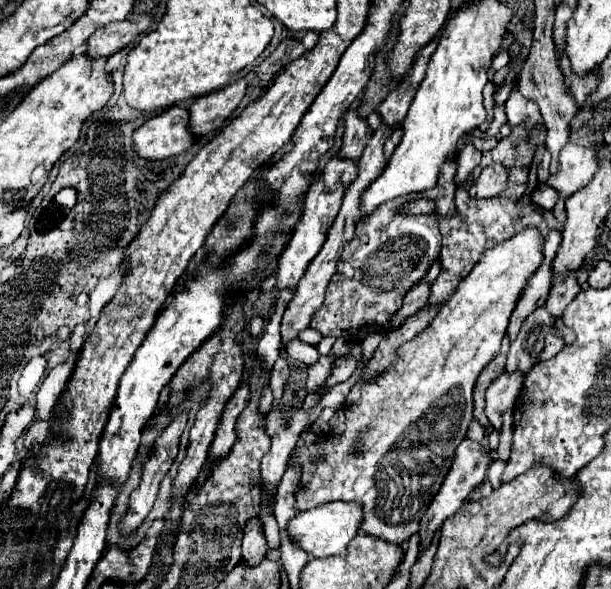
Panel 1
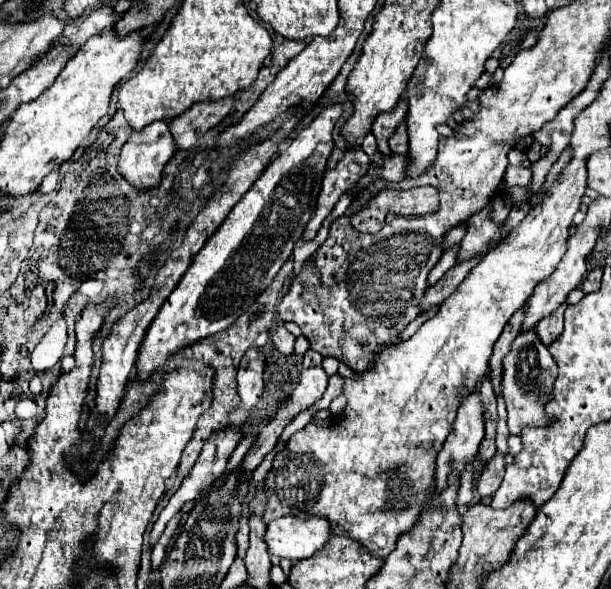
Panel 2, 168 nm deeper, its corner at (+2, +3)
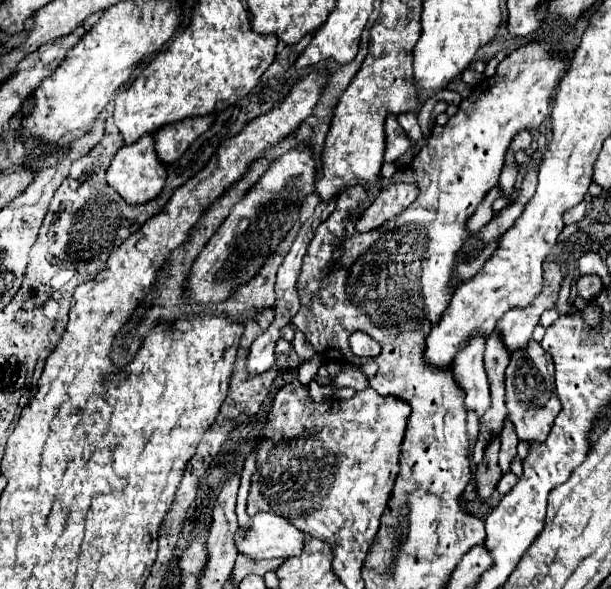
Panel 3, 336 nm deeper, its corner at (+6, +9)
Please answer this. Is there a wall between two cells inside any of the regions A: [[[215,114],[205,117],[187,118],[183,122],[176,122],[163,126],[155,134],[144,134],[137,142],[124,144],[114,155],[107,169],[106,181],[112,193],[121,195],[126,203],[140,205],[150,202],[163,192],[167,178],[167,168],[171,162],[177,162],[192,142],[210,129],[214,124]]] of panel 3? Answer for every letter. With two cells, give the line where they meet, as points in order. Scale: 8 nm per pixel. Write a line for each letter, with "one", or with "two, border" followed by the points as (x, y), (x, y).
A: two, border (153, 134), (154, 152), (164, 164), (168, 165)

